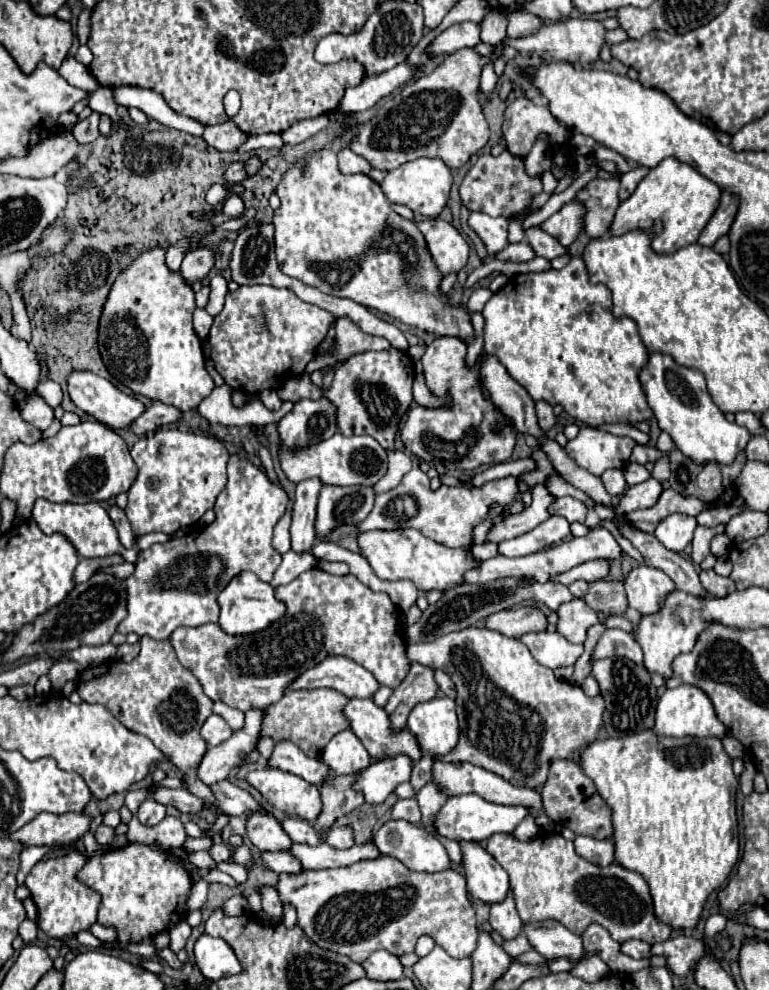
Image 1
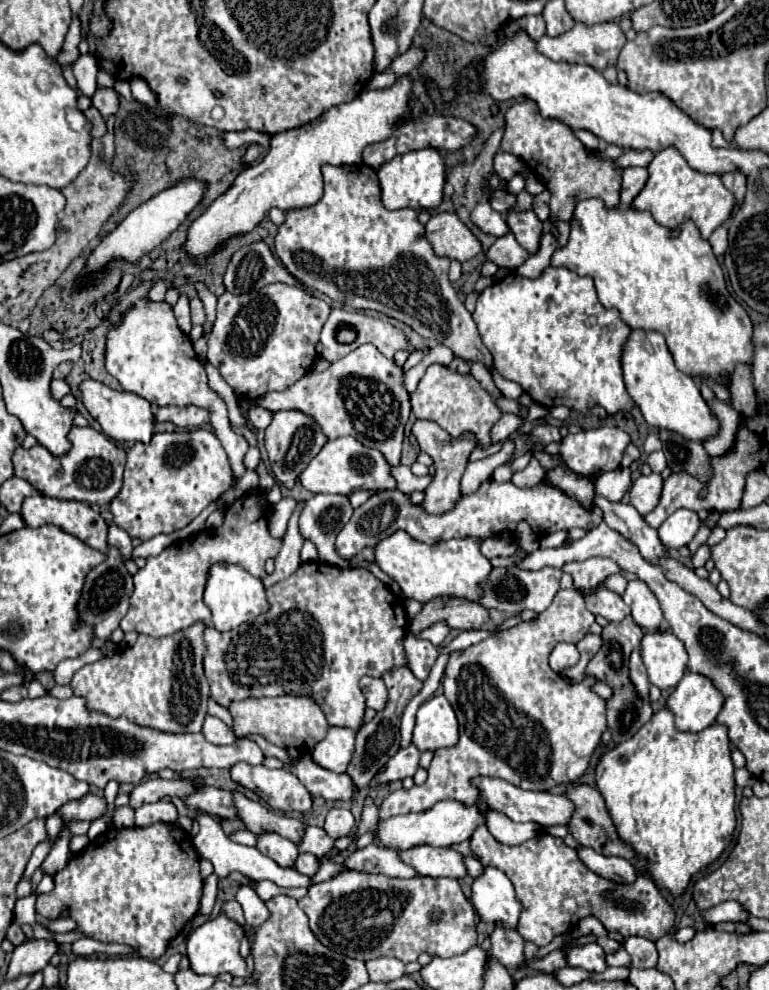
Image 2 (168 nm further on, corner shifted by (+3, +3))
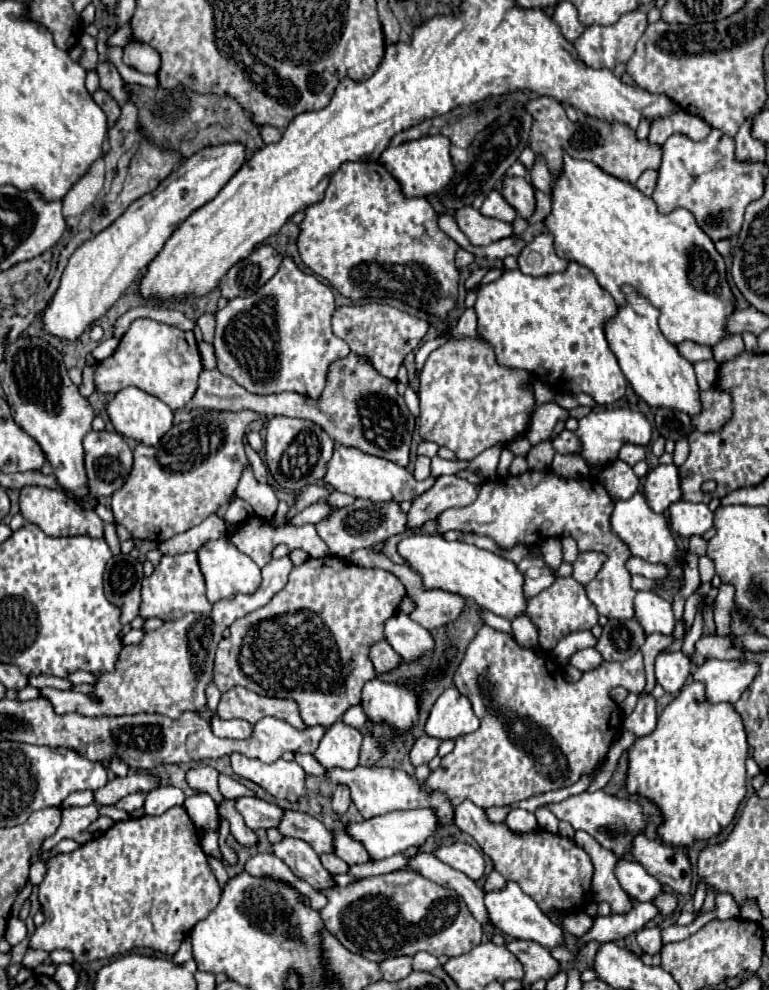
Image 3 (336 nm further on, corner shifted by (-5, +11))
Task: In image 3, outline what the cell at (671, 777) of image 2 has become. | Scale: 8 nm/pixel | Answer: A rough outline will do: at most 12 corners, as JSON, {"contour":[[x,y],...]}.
{"contour":[[686,684],[630,748],[626,788],[676,848],[728,826],[748,742]]}

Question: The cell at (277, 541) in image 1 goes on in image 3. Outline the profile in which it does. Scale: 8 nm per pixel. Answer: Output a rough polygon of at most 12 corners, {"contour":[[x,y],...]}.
{"contour":[[324,484],[302,490],[288,518],[310,504],[324,500],[330,490]]}

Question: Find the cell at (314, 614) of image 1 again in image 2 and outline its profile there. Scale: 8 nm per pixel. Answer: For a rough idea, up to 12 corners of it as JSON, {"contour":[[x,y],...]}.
{"contour":[[306,562],[270,610],[204,630],[220,706],[312,696],[358,732],[366,676],[408,666],[404,602]]}

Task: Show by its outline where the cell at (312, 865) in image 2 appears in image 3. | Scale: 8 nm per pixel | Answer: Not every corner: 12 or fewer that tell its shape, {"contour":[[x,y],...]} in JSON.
{"contour":[[336,854],[320,856],[330,874],[346,874],[350,870]]}

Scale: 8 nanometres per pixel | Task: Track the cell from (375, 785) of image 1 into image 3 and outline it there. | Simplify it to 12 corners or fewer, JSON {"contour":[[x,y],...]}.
{"contour":[[418,738],[412,746],[414,766],[430,762],[438,754],[440,740]]}

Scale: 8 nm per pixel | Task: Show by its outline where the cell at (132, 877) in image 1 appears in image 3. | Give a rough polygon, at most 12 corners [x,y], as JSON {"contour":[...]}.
{"contour":[[182,806],[48,860],[30,948],[172,956],[218,880]]}

